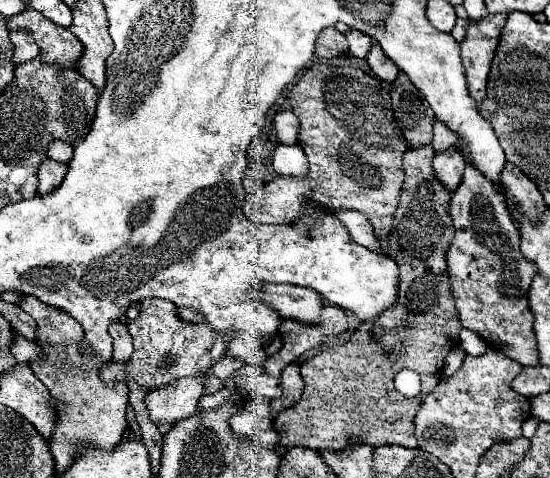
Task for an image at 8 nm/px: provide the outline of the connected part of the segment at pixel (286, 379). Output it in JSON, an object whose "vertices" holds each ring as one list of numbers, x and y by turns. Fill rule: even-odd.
{"vertices":[[298,363,288,365,288,367,282,371,280,381,282,381,282,389,284,389,284,391,282,391,282,397,280,397,280,399,274,399,274,401,270,403,274,417,276,417,280,411,292,407,292,405,300,399,300,395,302,395,302,391,304,391,304,379,302,379,302,375,300,375,300,365,298,365]]}

